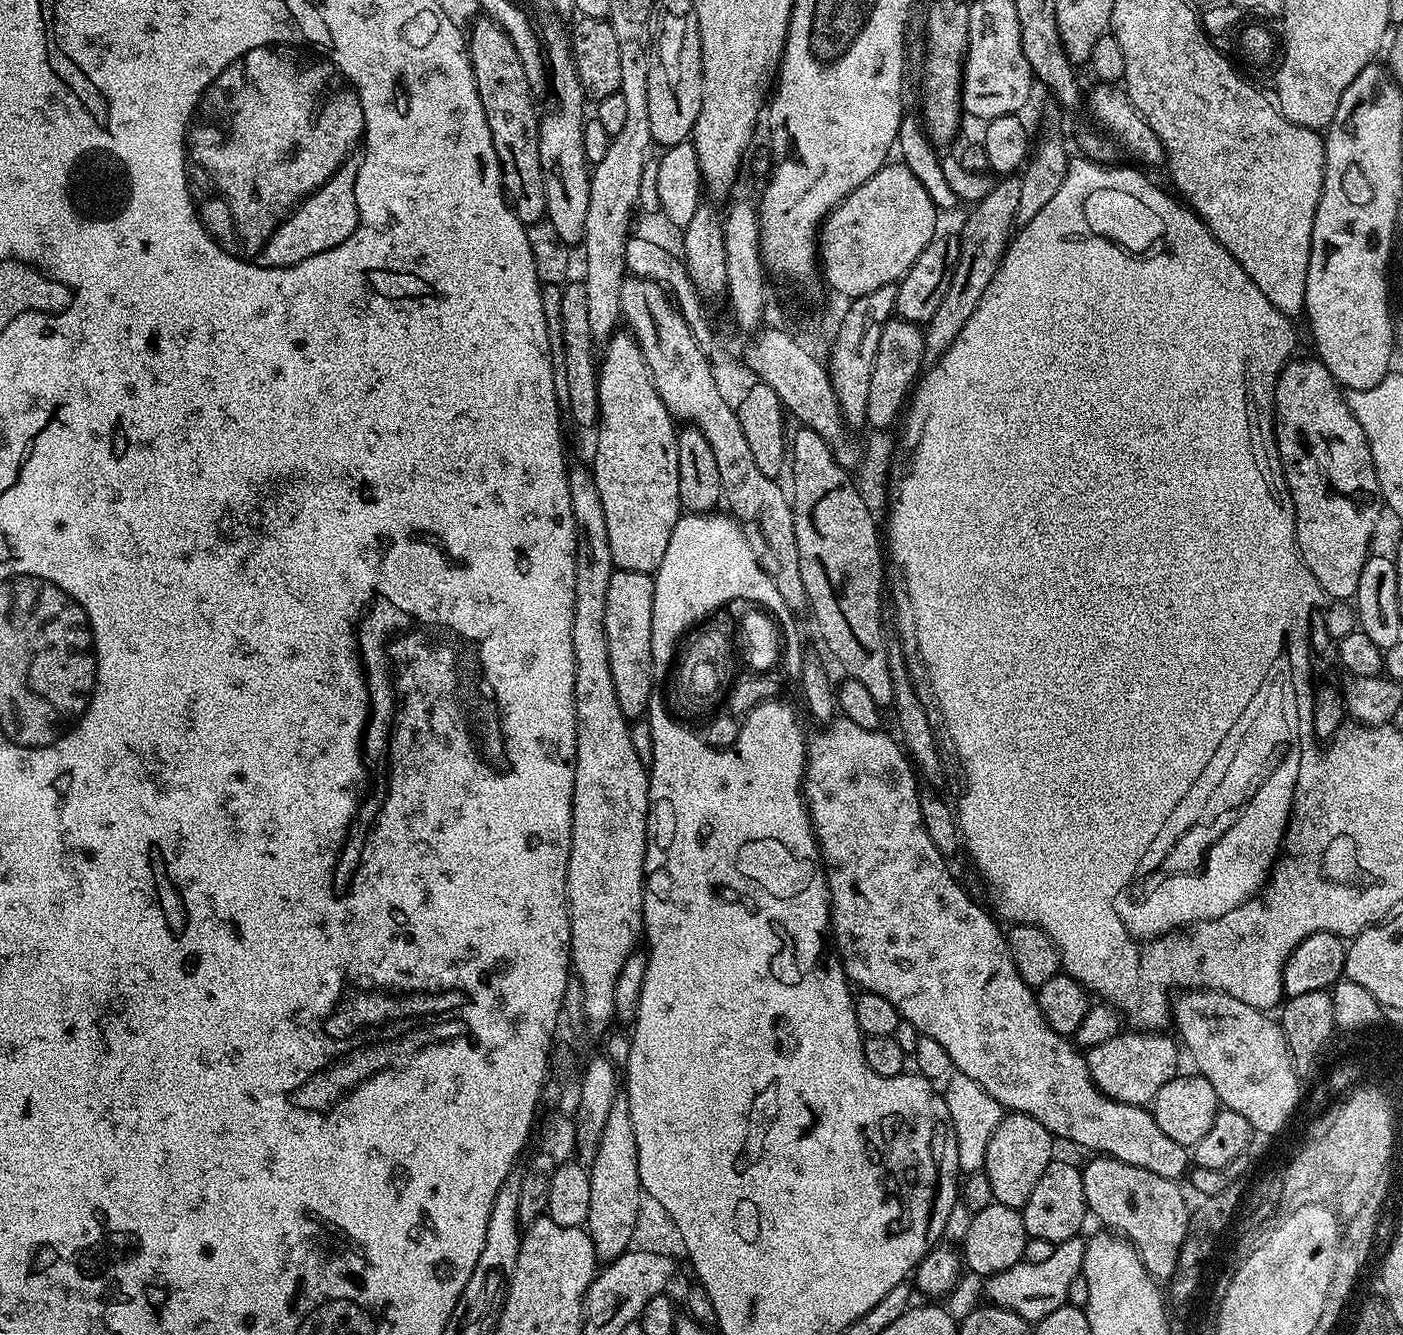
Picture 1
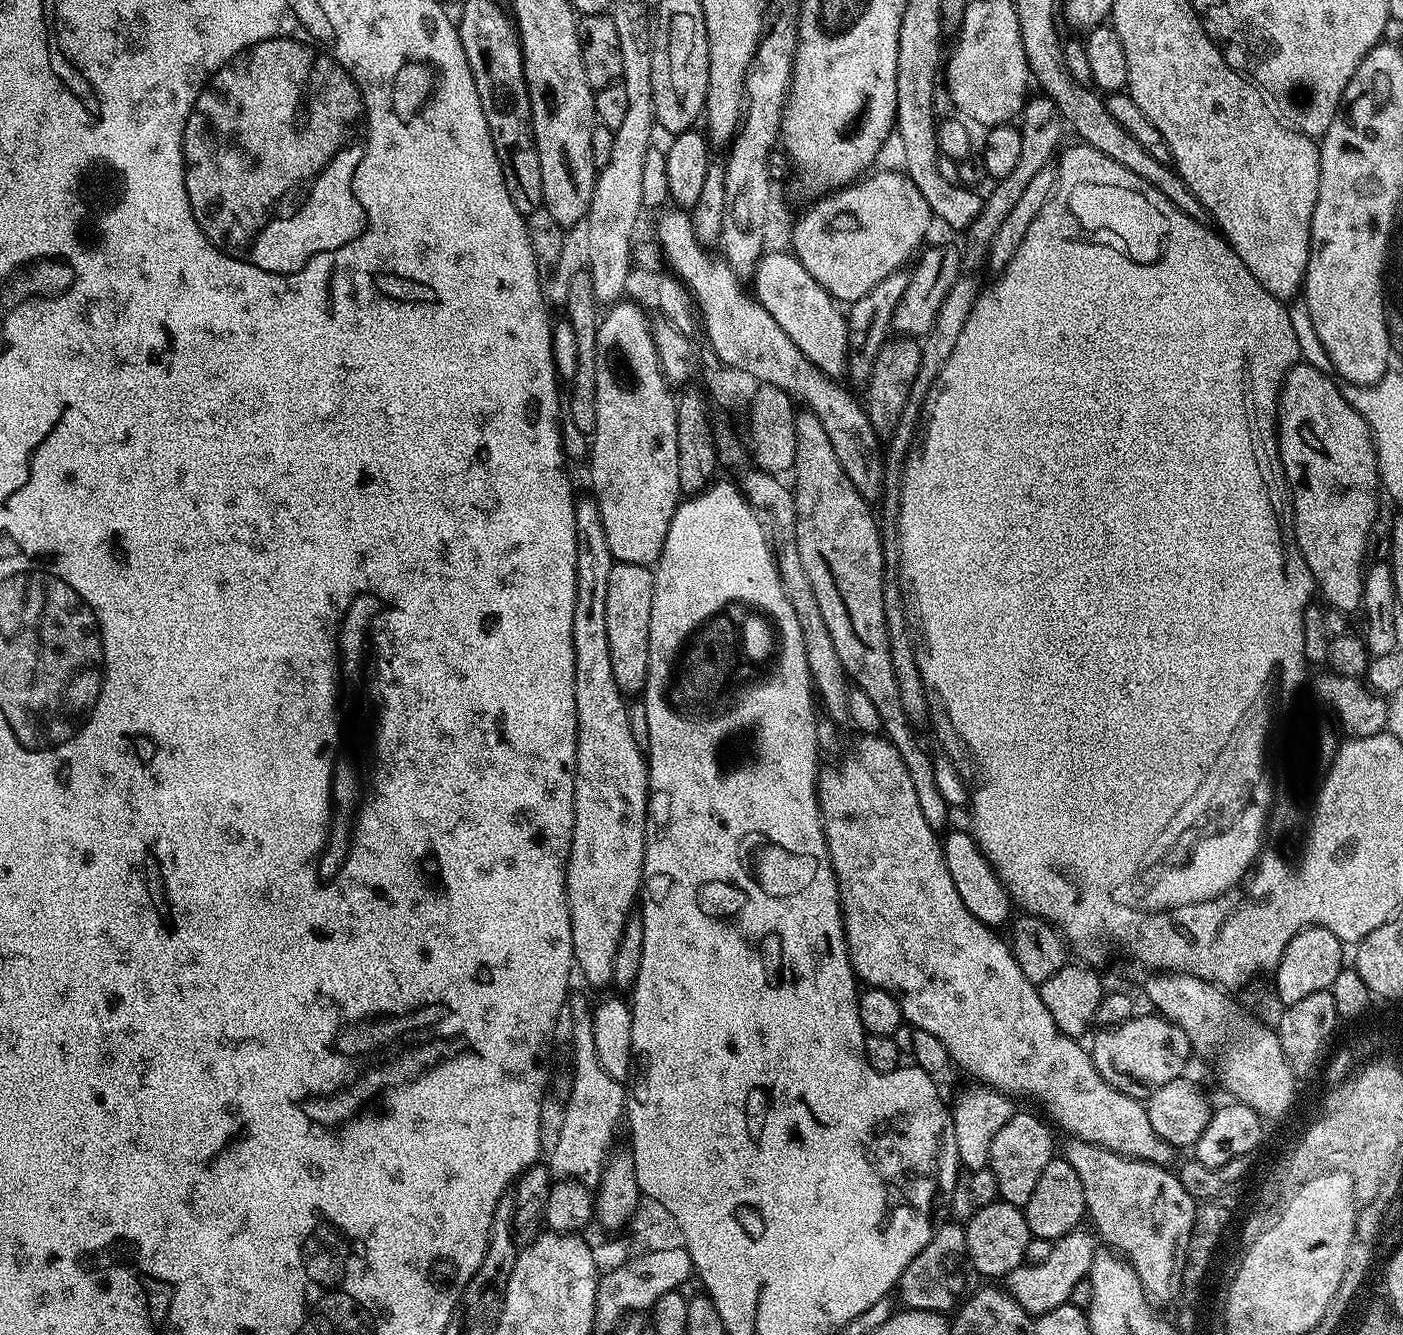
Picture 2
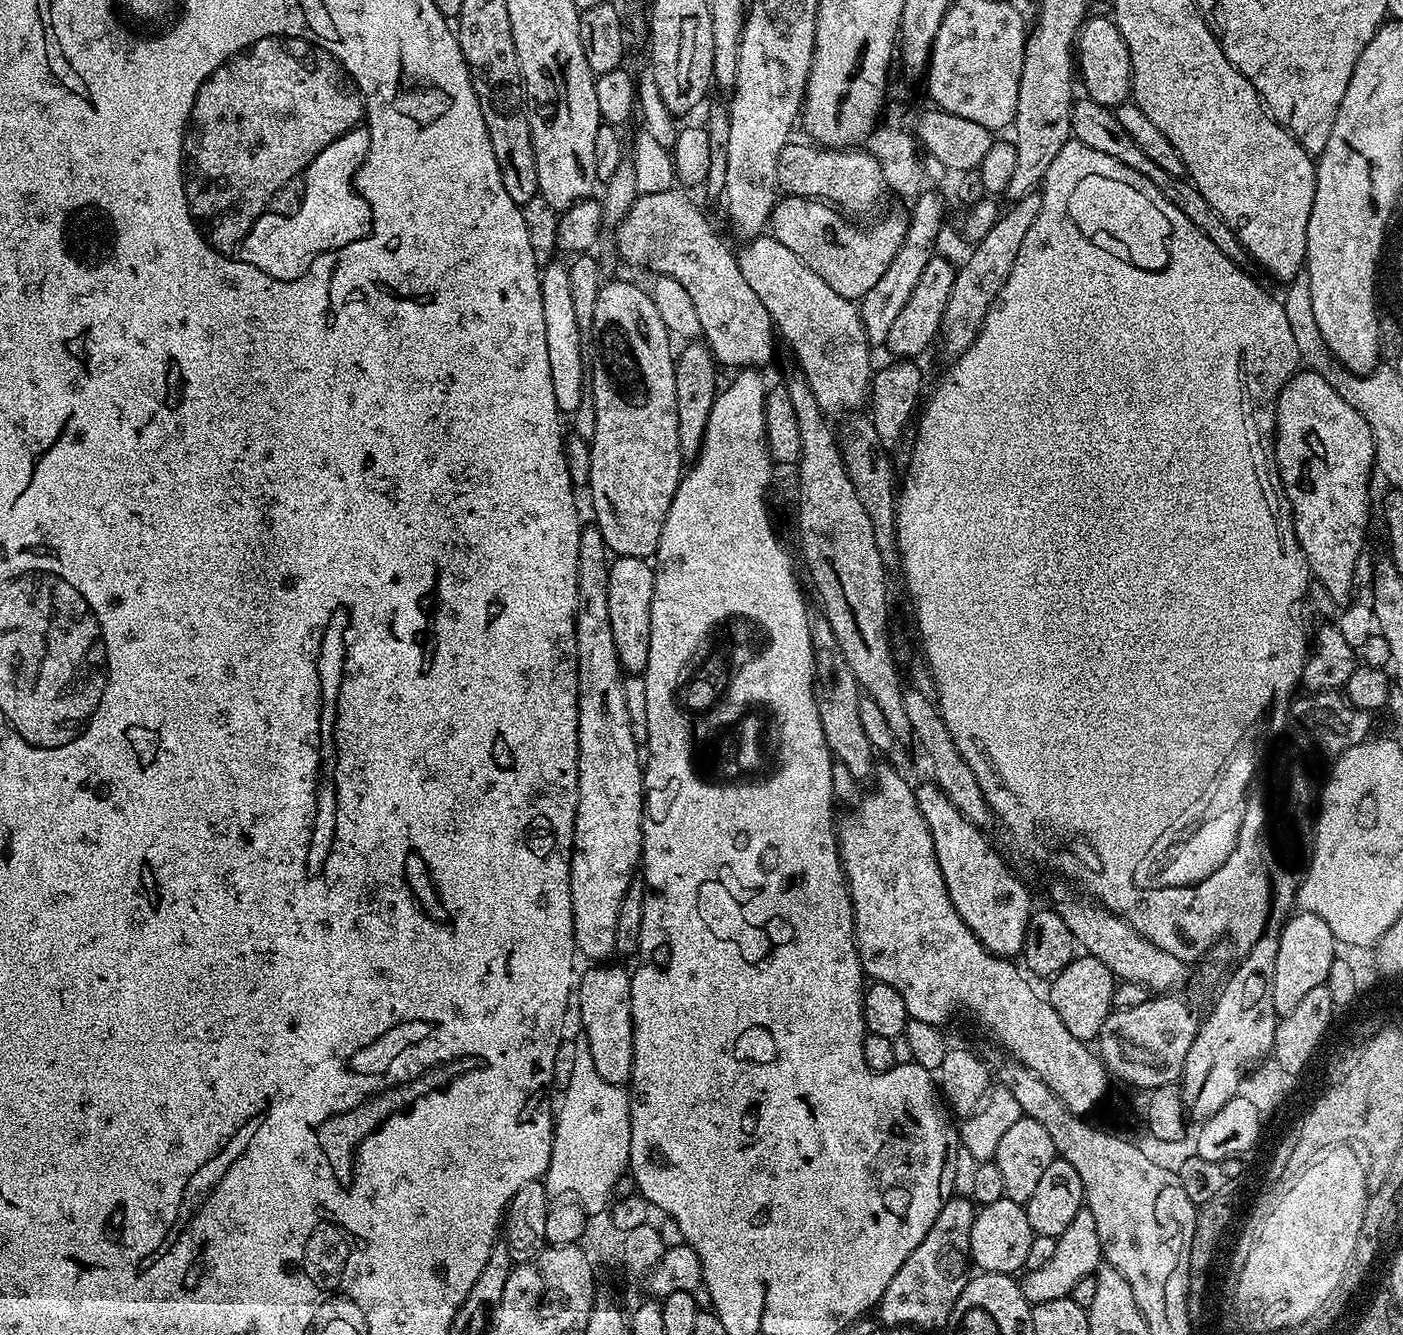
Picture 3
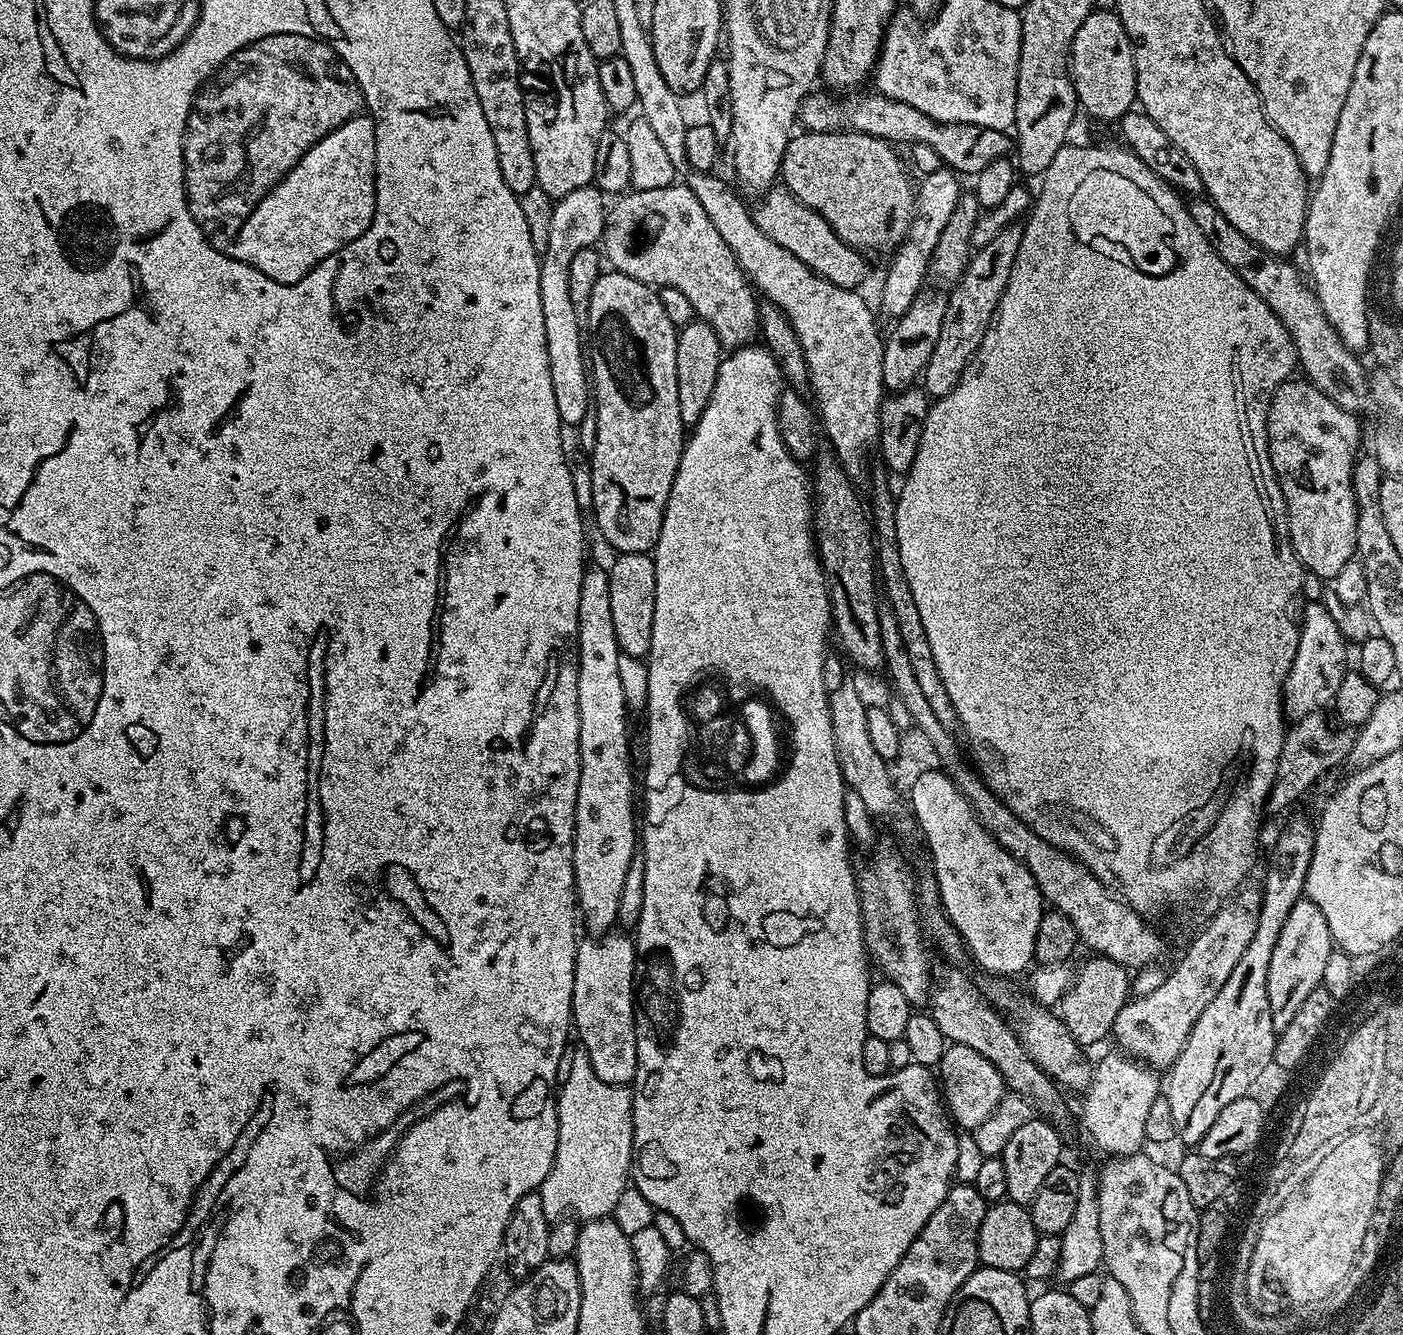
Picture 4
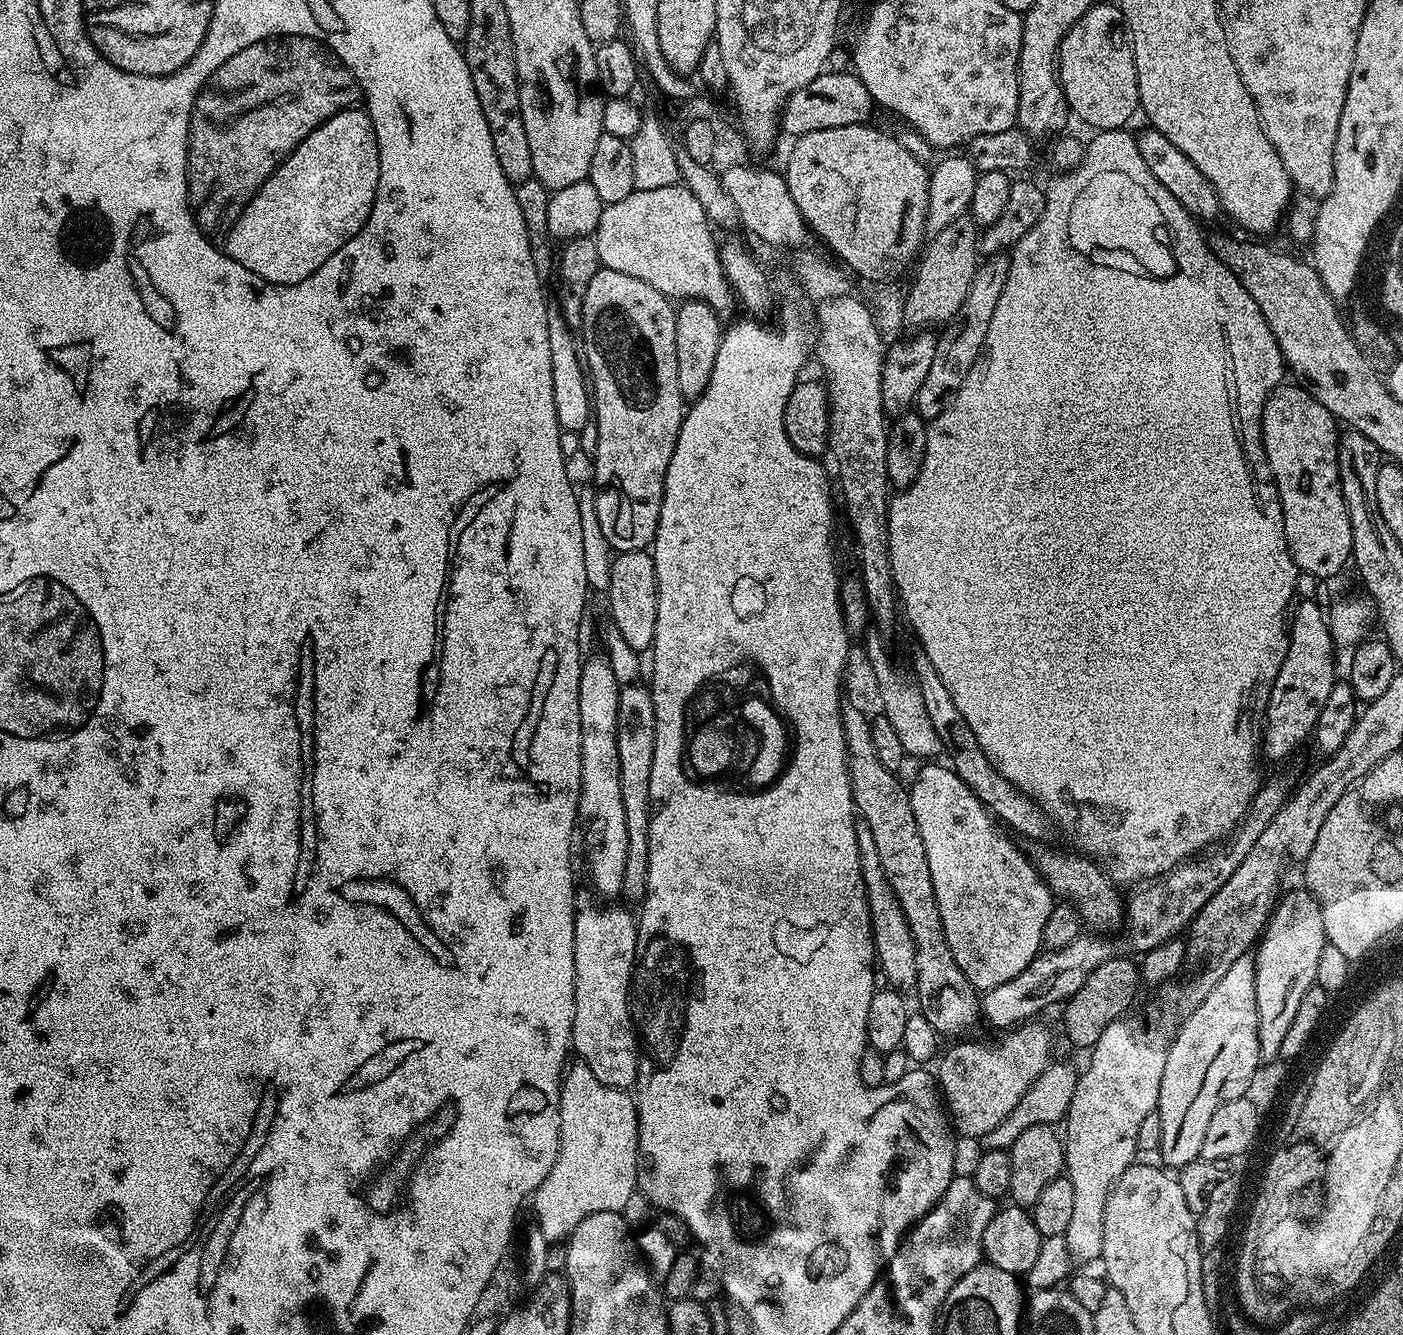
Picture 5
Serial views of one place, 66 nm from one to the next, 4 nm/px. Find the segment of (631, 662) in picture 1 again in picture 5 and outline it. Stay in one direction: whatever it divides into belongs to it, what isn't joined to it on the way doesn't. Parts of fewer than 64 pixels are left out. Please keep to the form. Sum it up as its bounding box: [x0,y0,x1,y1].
[606,551,659,654]

